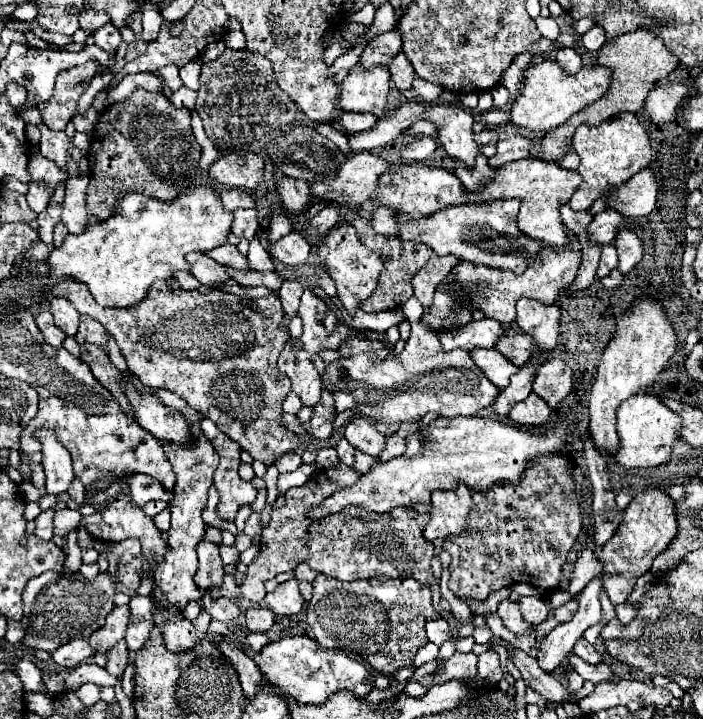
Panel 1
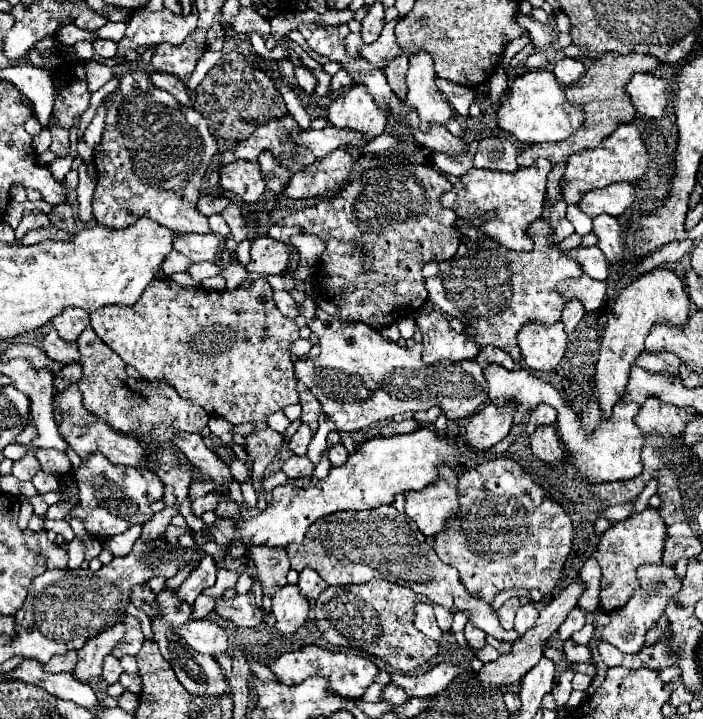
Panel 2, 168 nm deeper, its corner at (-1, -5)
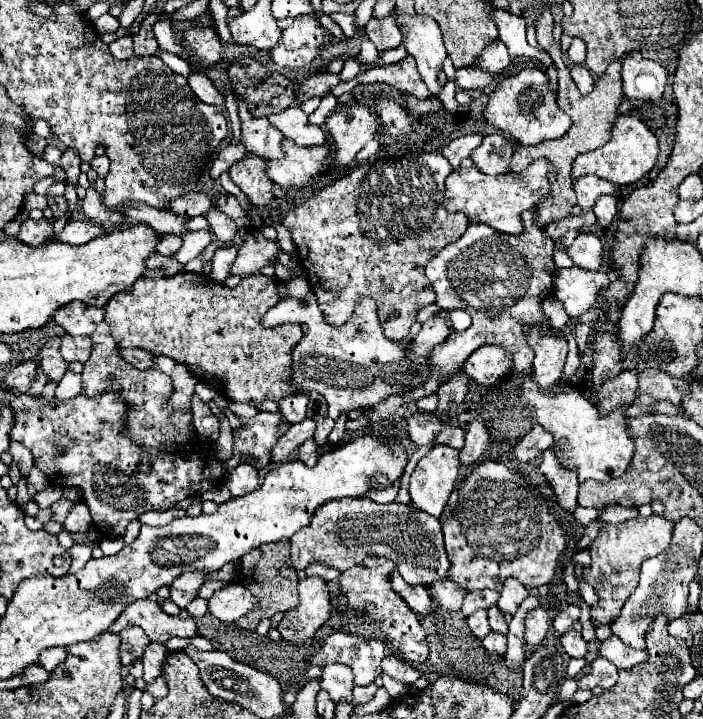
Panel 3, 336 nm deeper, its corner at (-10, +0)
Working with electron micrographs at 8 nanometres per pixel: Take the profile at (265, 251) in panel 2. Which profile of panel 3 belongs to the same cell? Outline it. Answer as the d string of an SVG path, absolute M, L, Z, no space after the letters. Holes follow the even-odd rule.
M260 232L248 236L244 244L238 248L236 260L230 266L230 274L248 276L260 272L262 266L272 264L270 260L278 258L278 242L266 240Z

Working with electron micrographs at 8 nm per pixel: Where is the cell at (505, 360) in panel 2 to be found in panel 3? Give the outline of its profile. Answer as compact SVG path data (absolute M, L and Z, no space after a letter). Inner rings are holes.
M480 346L464 362L462 370L478 384L490 386L502 380L510 372L510 360L502 348Z

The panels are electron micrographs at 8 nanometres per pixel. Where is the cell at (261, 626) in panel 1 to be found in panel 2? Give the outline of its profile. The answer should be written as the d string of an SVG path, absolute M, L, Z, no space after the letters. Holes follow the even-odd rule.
M251 593L233 599L221 597L215 613L233 621L237 627L257 627L263 621L263 611L251 603Z

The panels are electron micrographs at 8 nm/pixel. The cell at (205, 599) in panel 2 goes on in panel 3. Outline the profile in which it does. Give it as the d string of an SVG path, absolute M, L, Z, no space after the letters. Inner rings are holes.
M194 598L194 600L186 606L186 610L188 610L188 614L190 614L192 618L200 618L200 616L204 616L204 614L208 612L208 600L204 600L204 598Z

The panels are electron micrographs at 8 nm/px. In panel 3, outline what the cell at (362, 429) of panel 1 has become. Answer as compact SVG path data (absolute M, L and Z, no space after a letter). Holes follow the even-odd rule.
M418 412L410 418L410 428L408 428L412 440L416 444L448 444L456 450L464 446L464 430L454 428L446 422L438 422L434 416Z

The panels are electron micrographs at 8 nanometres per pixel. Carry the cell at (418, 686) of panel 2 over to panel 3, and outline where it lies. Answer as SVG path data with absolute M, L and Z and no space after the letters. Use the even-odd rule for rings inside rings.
M386 656L382 662L382 670L388 672L392 678L396 678L402 684L412 684L420 676L420 672L416 672L408 662L396 656Z

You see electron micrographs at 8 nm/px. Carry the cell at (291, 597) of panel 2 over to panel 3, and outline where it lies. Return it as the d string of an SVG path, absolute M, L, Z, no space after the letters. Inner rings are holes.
M304 578L298 584L300 604L286 612L278 624L278 632L286 642L304 644L314 638L318 628L330 618L330 590L322 578Z

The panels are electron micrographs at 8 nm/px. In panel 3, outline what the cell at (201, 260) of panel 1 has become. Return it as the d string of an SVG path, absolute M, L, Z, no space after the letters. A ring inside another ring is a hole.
M168 234L168 236L160 236L160 244L158 244L156 248L158 248L158 252L160 252L162 256L172 258L172 256L178 252L180 246L182 246L182 238L178 238L178 236L174 236L174 234Z

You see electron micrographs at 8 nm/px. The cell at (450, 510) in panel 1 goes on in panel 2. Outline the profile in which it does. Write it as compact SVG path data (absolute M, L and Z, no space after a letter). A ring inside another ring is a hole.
M439 469L439 481L419 493L405 493L405 513L411 517L425 537L435 537L445 531L447 519L459 511L457 473L453 469Z

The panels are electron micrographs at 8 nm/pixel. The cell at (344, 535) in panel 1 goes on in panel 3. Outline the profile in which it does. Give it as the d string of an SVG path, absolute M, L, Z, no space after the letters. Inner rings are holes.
M340 498L324 502L312 514L310 524L290 538L290 552L292 552L292 564L296 570L304 570L312 562L318 562L318 564L336 568L340 572L346 572L348 568L360 564L364 556L370 556L372 552L376 552L376 556L388 556L390 560L396 560L396 568L406 582L422 584L422 586L428 586L434 580L446 580L448 568L450 568L444 542L442 542L442 526L438 518L428 516L426 512L418 512L408 504L398 504L395 501L390 504L376 504L368 498Z

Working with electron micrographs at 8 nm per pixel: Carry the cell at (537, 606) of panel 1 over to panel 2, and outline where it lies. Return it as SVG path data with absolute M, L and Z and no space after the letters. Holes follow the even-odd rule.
M533 603L523 605L523 607L517 611L517 617L515 617L515 631L517 631L519 635L527 633L527 631L535 625L537 617L539 617L539 611L535 609Z

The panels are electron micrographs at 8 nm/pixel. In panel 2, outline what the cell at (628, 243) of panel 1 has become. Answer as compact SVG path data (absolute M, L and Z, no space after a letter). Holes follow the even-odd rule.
M599 215L593 219L593 233L599 237L599 247L611 265L619 265L625 259L625 241L621 225L615 217Z

